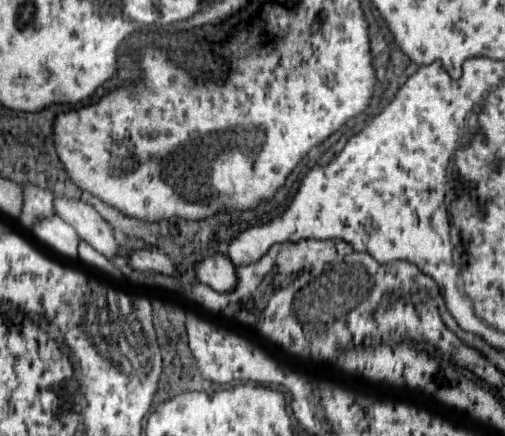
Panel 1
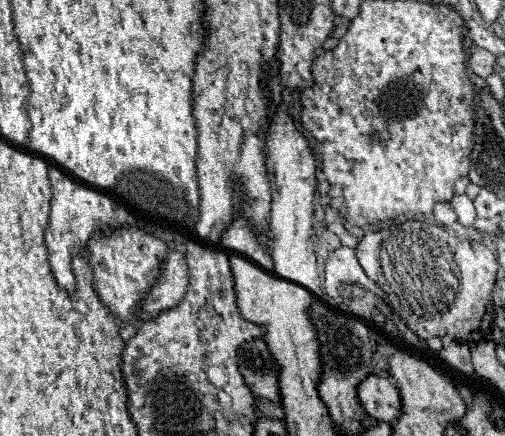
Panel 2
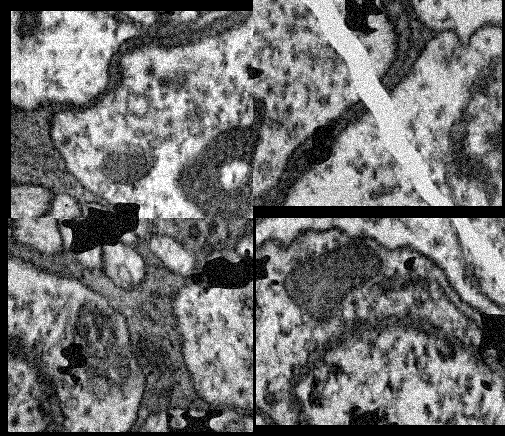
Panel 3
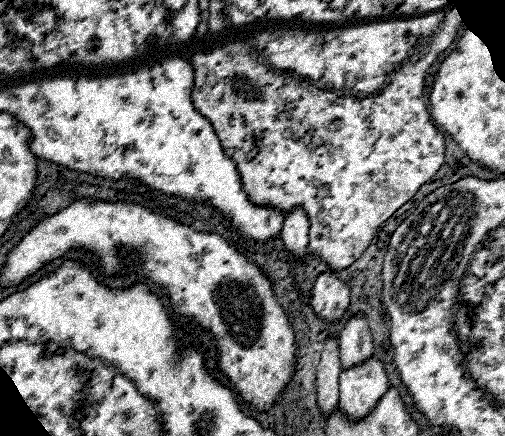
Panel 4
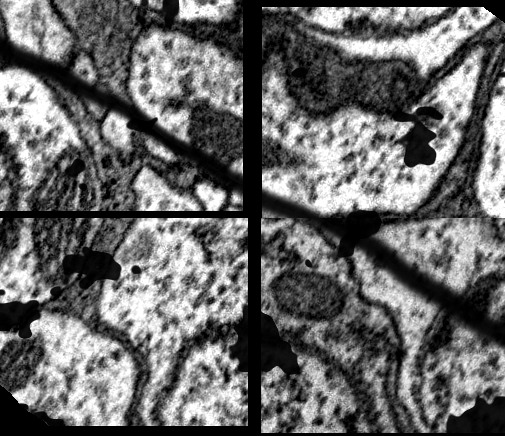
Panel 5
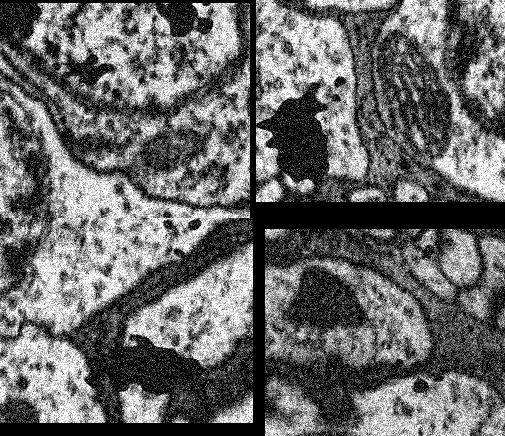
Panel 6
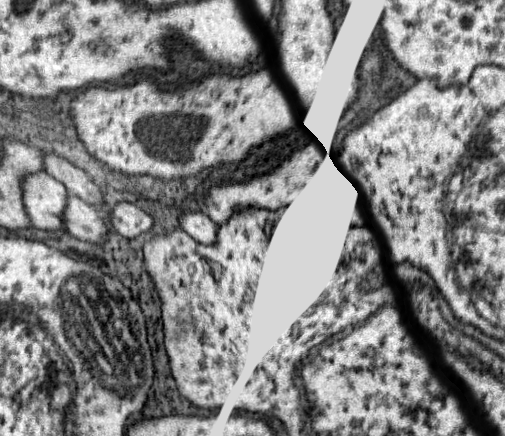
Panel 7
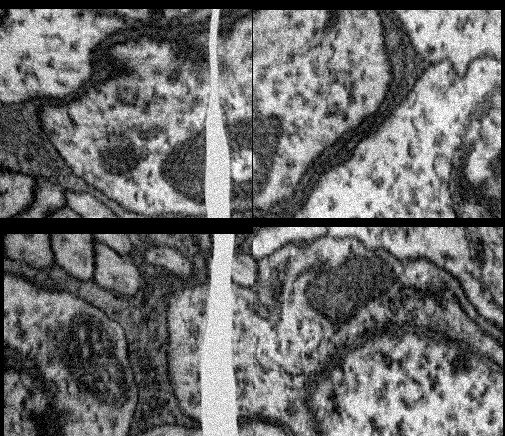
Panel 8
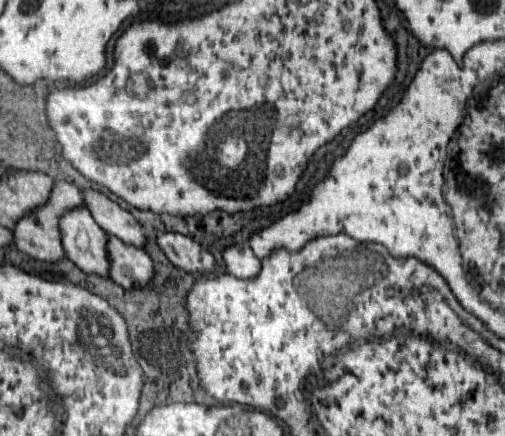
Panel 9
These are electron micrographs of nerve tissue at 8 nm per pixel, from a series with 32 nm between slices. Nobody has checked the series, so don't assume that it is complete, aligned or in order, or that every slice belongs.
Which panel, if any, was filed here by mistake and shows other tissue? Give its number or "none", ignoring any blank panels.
2

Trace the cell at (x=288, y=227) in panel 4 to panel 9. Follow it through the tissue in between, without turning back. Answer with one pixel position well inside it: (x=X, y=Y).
(x=239, y=259)

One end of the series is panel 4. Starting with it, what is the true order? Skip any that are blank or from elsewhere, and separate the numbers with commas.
4, 7, 6, 5, 1, 8, 3, 9

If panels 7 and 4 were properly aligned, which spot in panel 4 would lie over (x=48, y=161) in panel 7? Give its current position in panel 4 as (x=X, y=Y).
(x=327, y=401)

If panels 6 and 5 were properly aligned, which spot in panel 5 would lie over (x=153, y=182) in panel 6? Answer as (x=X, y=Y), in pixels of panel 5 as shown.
(x=341, y=272)

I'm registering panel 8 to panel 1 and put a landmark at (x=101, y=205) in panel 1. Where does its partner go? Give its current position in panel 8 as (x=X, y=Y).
(x=104, y=196)

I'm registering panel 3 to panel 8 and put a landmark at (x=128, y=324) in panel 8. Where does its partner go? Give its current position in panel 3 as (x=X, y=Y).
(x=132, y=312)

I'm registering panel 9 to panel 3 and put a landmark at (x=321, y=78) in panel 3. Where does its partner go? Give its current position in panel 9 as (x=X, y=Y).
(x=332, y=84)

